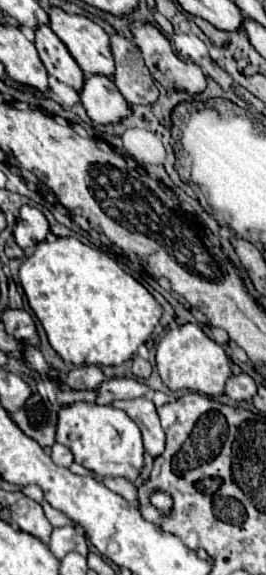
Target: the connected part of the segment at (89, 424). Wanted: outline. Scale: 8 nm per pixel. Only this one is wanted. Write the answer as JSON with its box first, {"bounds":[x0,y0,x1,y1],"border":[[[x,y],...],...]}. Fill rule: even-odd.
{"bounds":[57,402,145,482],"border":[[[89,402],[63,406],[59,410],[57,442],[71,448],[77,464],[85,466],[101,478],[125,478],[135,482],[141,476],[145,464],[139,426],[123,410],[113,406],[99,406]]]}

